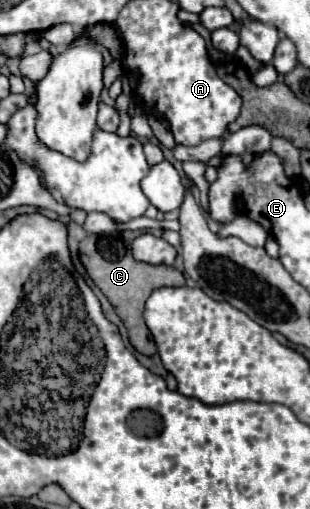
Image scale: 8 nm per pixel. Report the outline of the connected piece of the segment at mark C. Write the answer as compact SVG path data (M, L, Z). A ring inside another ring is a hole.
M97 234L97 236L85 236L79 242L79 258L95 282L95 286L107 296L111 306L115 306L117 316L123 320L127 332L129 332L129 342L139 350L141 354L155 354L155 342L151 338L151 332L143 320L143 306L149 294L157 288L163 286L183 286L185 278L179 270L173 266L151 266L151 264L141 264L133 260L131 250L125 242L121 242L121 236L117 234ZM121 252L125 252L121 256Z

